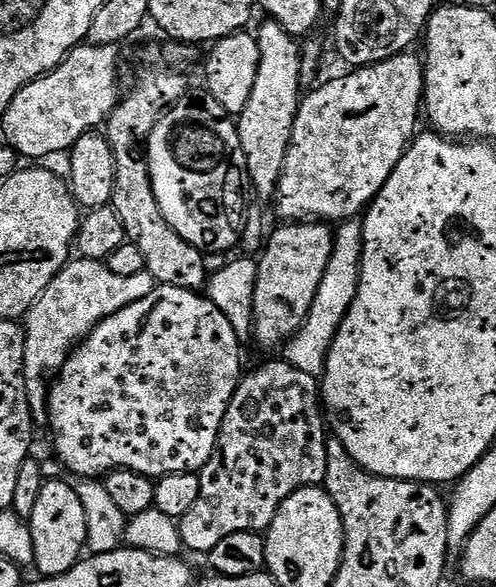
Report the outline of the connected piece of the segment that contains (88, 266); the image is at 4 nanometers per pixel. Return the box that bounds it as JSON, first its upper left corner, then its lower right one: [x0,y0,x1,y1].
[24,256,155,419]

